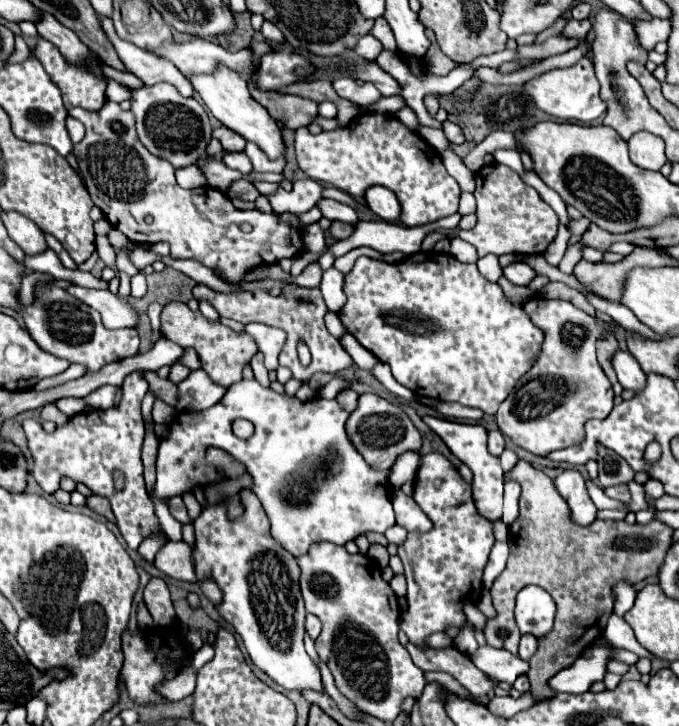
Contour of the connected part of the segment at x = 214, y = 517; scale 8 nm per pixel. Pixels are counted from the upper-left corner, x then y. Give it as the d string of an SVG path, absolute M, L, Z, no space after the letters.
M243 490L241 496L247 508L239 520L227 520L225 506L217 504L205 508L193 522L197 576L203 580L203 576L211 572L211 578L223 588L223 604L219 604L217 610L243 638L251 662L259 670L285 690L303 692L309 688L323 692L319 668L303 646L305 604L299 596L297 560L267 536L267 516L259 500L247 490Z

